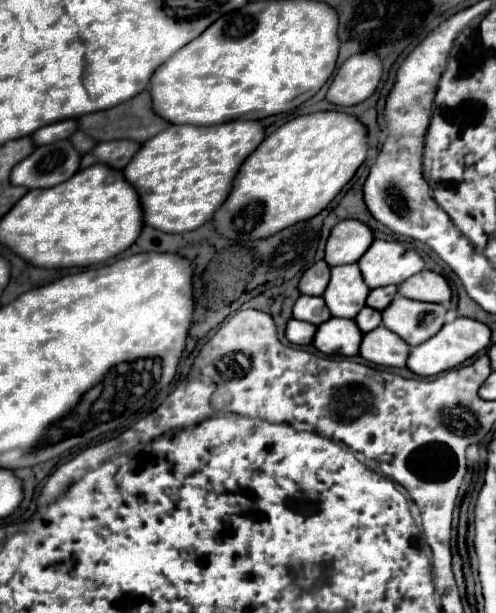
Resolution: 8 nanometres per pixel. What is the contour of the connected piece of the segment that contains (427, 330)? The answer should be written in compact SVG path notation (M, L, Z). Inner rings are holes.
M394 296L394 302L382 310L382 324L396 332L408 346L418 346L432 338L444 326L446 308L442 304L418 302Z

